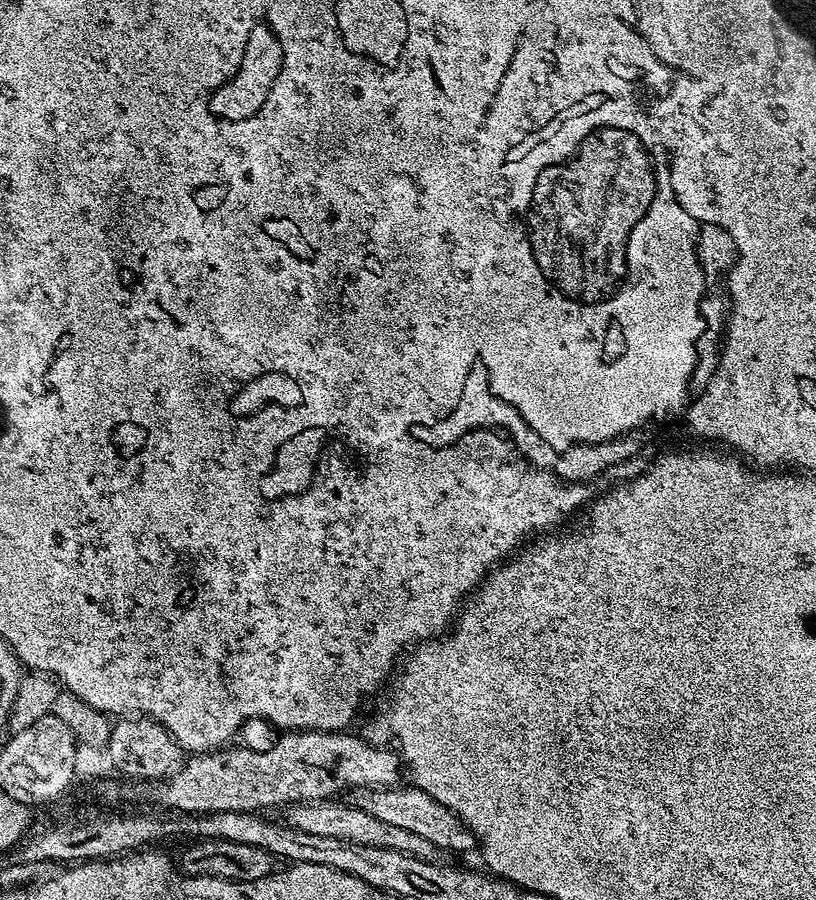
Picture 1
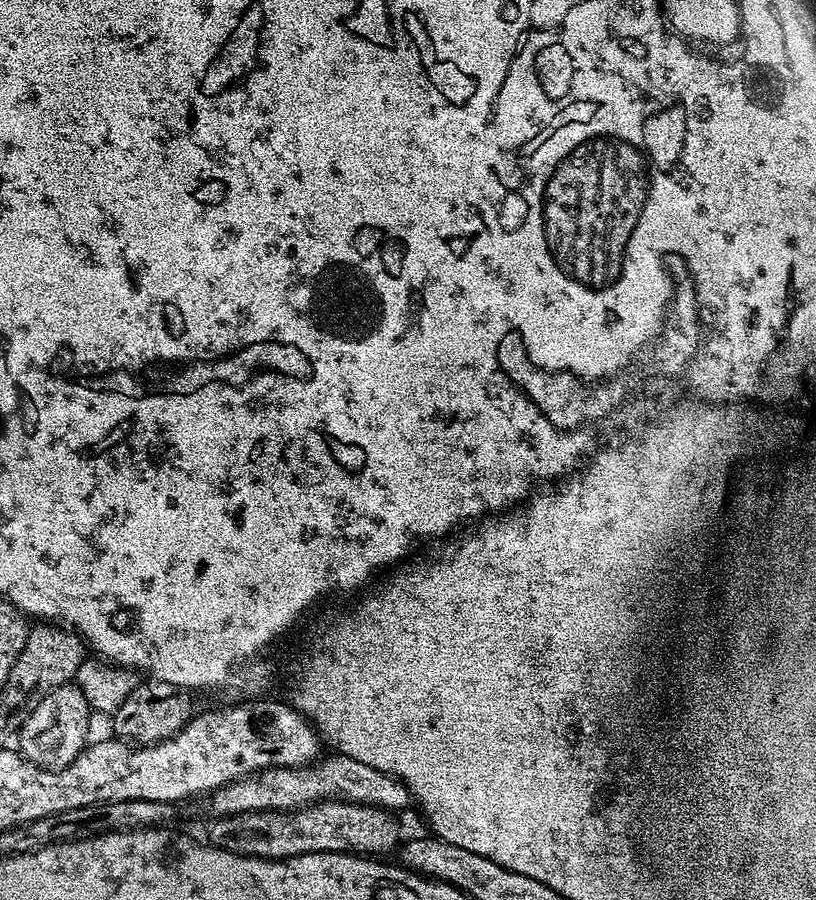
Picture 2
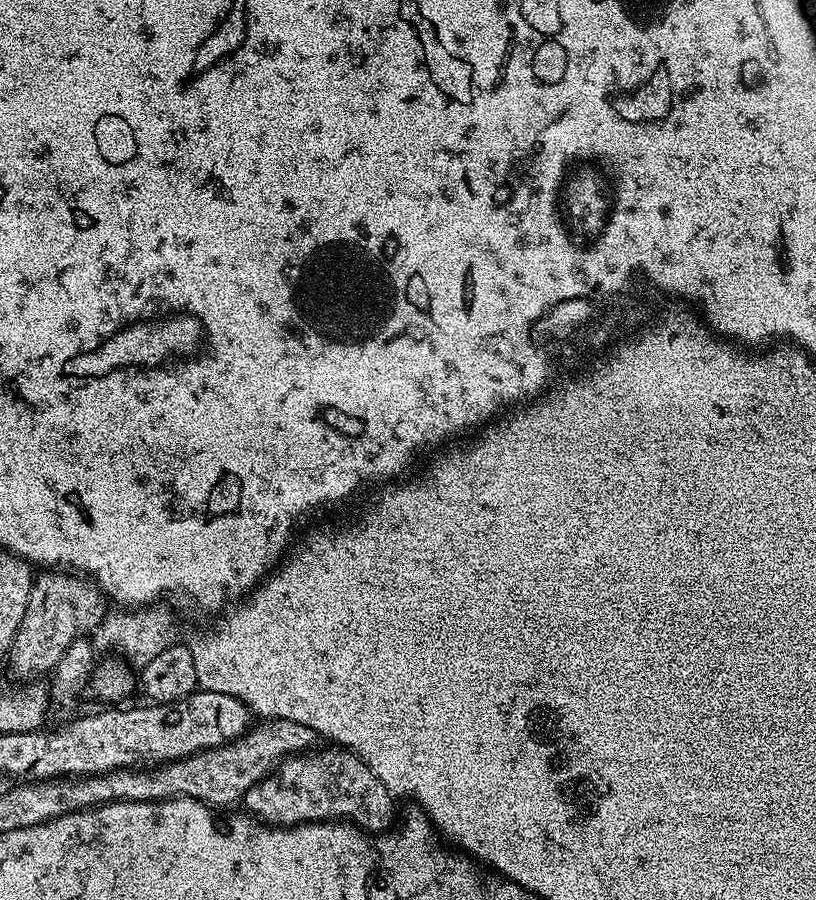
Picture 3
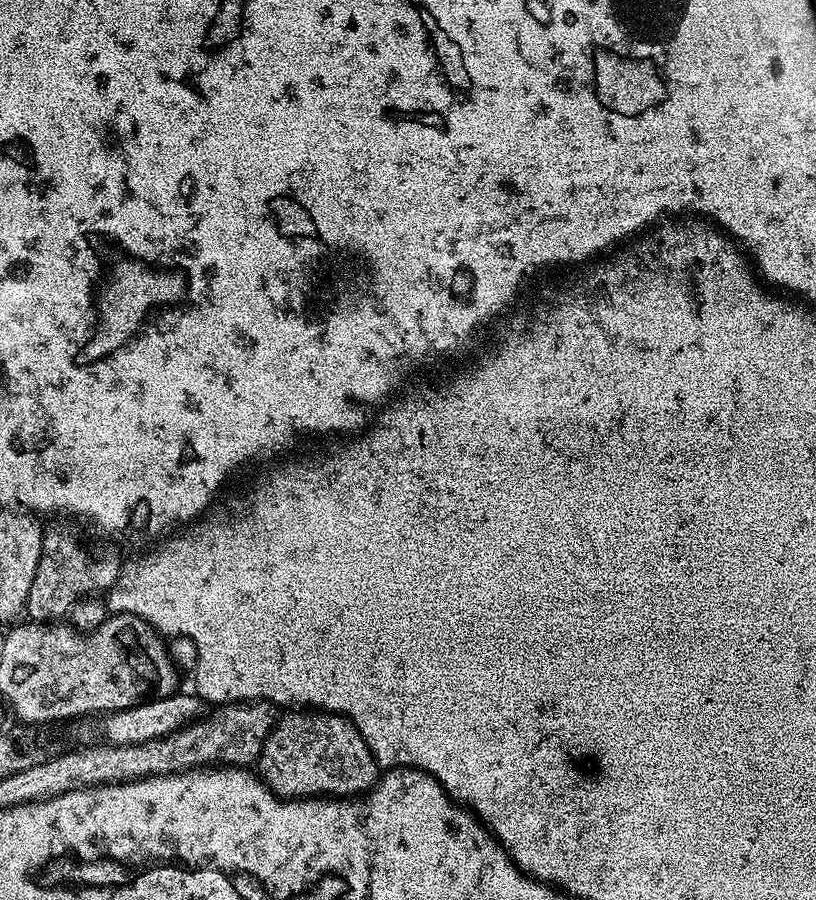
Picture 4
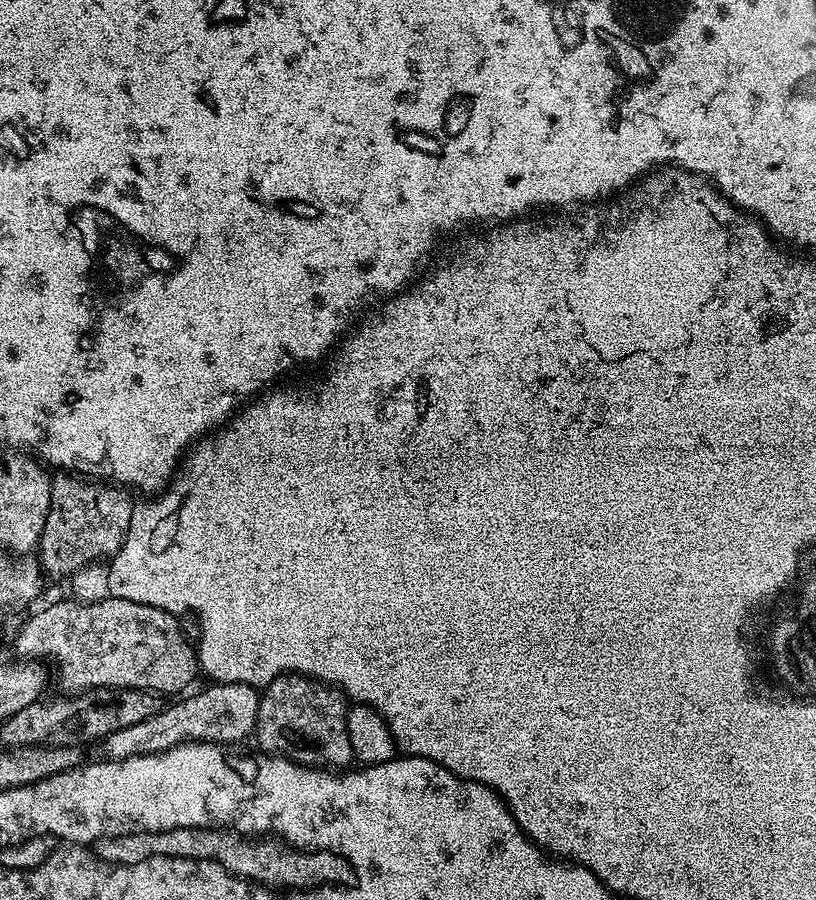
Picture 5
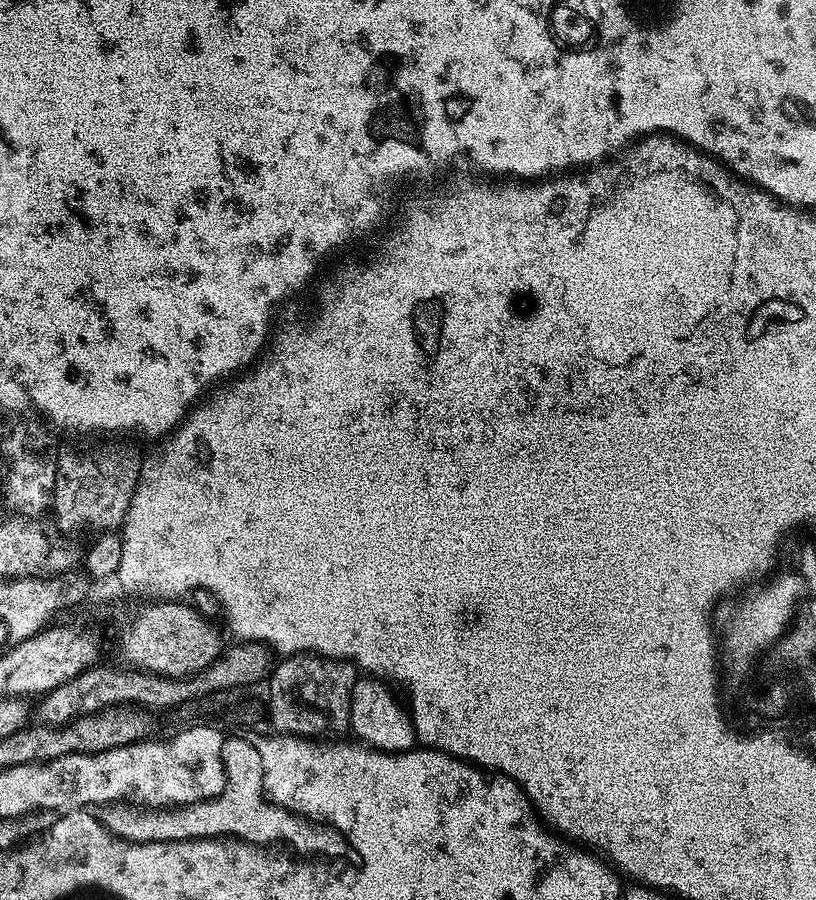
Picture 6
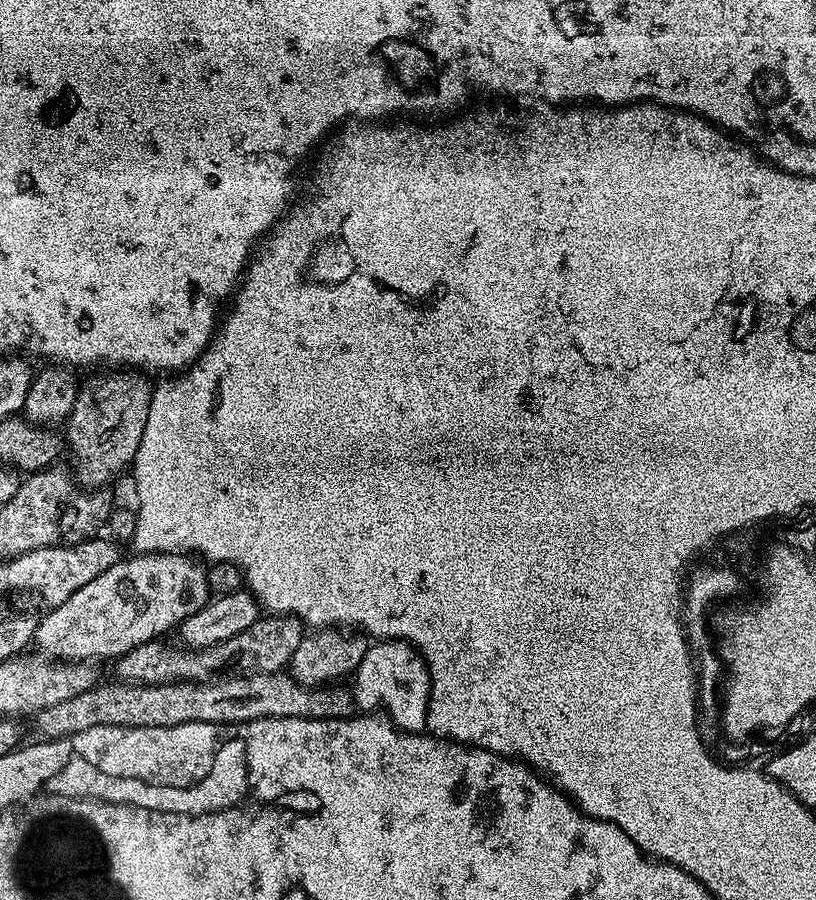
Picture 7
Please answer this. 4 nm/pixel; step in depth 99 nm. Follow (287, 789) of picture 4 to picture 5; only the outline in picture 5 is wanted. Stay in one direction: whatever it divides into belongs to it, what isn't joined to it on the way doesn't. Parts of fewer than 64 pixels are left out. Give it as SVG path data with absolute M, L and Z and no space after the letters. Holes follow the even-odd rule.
M289 674L280 676L263 689L258 706L254 740L261 744L268 754L287 756L297 764L306 764L325 770L344 770L353 763L350 735L347 733L347 714L350 704L339 688L313 680L310 676Z

